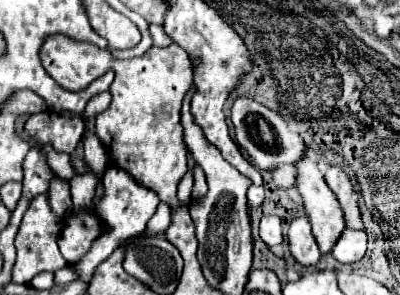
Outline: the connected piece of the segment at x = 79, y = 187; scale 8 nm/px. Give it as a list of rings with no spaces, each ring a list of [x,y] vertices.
[[[94,173],[75,175],[70,181],[70,193],[74,201],[74,211],[82,209],[94,209],[92,197],[94,197],[94,187],[96,187],[99,177]]]

